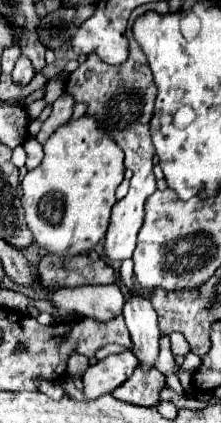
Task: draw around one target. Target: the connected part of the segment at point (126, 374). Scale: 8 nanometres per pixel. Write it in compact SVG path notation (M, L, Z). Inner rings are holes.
M132 350L108 356L98 364L90 366L82 378L86 398L94 400L98 396L110 394L114 388L124 384L134 374L136 366L138 366L138 358L132 354Z

